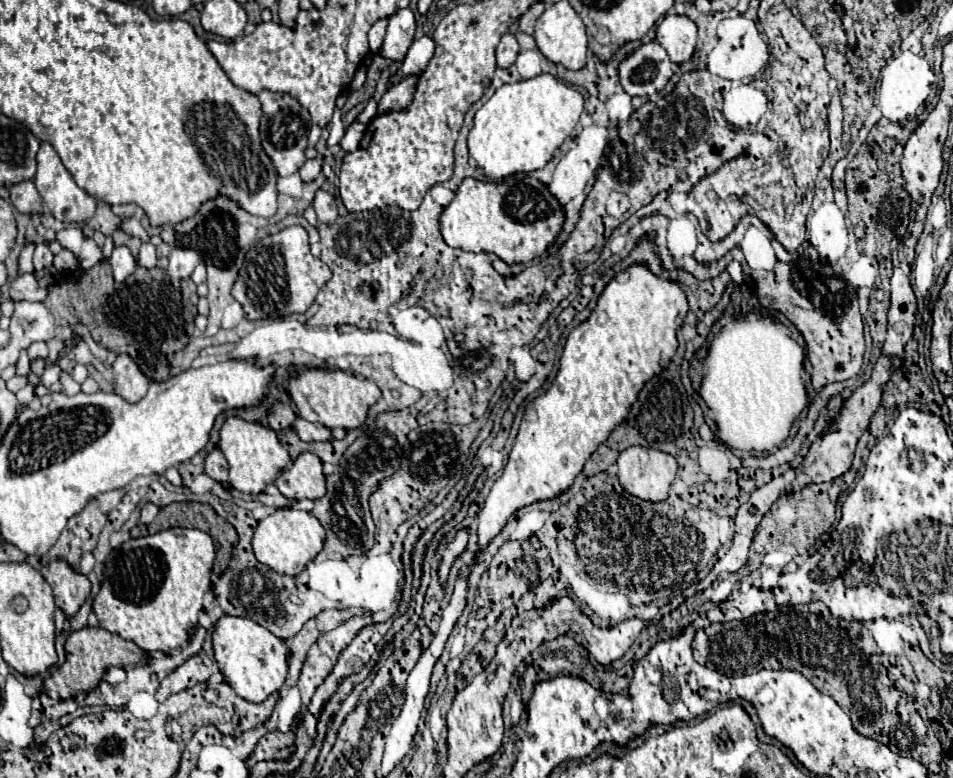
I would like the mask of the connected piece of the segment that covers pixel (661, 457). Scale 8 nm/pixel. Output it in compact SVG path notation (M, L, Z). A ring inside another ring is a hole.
M641 445L621 451L617 465L619 465L619 473L617 473L619 483L623 485L623 489L643 501L665 501L671 481L675 479L677 473L677 459L673 455L657 449L645 449Z

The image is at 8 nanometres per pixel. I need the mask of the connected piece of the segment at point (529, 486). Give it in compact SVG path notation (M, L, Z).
M635 263L625 271L619 271L599 295L597 307L591 315L577 325L565 343L559 373L551 387L533 399L525 407L525 415L515 437L509 461L501 477L493 483L491 493L479 513L479 547L485 547L507 523L511 513L523 505L535 501L553 499L555 495L569 489L573 479L581 473L589 455L609 437L609 433L627 417L629 407L635 403L637 393L655 373L663 371L677 351L677 329L685 321L689 303L677 281L657 277L645 263Z

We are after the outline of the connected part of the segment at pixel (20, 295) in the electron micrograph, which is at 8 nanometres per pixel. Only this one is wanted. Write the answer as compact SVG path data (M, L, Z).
M23 273L17 275L11 283L9 283L9 297L13 301L43 301L47 295L47 289L39 287L37 279L33 273Z

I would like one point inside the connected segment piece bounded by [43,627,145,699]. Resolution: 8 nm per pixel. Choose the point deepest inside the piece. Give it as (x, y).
(91, 650)

